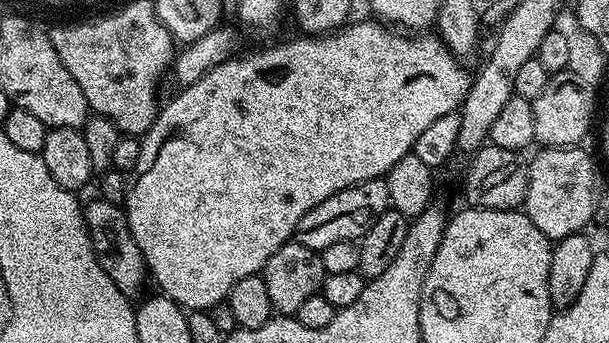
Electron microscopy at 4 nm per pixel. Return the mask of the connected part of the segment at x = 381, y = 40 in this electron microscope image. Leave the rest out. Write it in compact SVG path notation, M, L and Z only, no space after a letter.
M371 20L372 22L356 22L345 24L339 30L333 30L331 34L323 36L299 36L293 42L280 42L277 46L272 46L269 50L260 50L257 54L252 54L249 58L240 58L233 56L227 62L218 64L212 70L206 72L206 76L202 76L202 80L198 80L192 86L185 86L179 91L180 95L177 98L172 98L168 103L163 103L162 109L157 113L154 124L149 128L148 133L143 135L140 144L140 155L138 156L138 164L135 170L131 171L130 181L128 182L128 195L124 197L123 209L128 216L130 224L130 232L134 236L134 240L138 244L138 248L144 257L144 265L147 273L154 281L160 285L159 293L164 295L169 300L174 301L185 311L202 310L208 312L214 304L225 301L228 294L234 288L234 284L238 284L238 280L246 280L246 276L251 274L260 274L263 271L266 260L270 260L270 256L274 256L274 252L278 252L280 246L286 245L295 235L296 225L302 220L302 216L306 216L306 212L310 212L310 208L314 208L318 204L322 204L322 200L326 200L330 196L334 196L334 192L345 190L351 186L356 186L359 182L366 180L374 180L375 178L384 178L390 168L394 168L394 164L398 164L398 160L402 160L402 156L412 153L412 145L414 140L418 140L418 135L428 127L433 120L438 120L438 116L446 116L459 111L460 106L464 103L464 97L468 89L472 87L472 78L470 74L464 71L465 63L461 59L455 58L449 50L440 41L439 37L431 36L432 38L420 38L424 36L408 36L412 38L399 38L396 34L391 34L389 27L379 20Z

